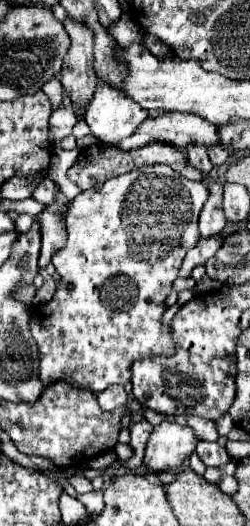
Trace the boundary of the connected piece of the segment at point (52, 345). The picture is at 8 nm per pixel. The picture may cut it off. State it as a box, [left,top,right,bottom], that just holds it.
[29,164,209,394]

